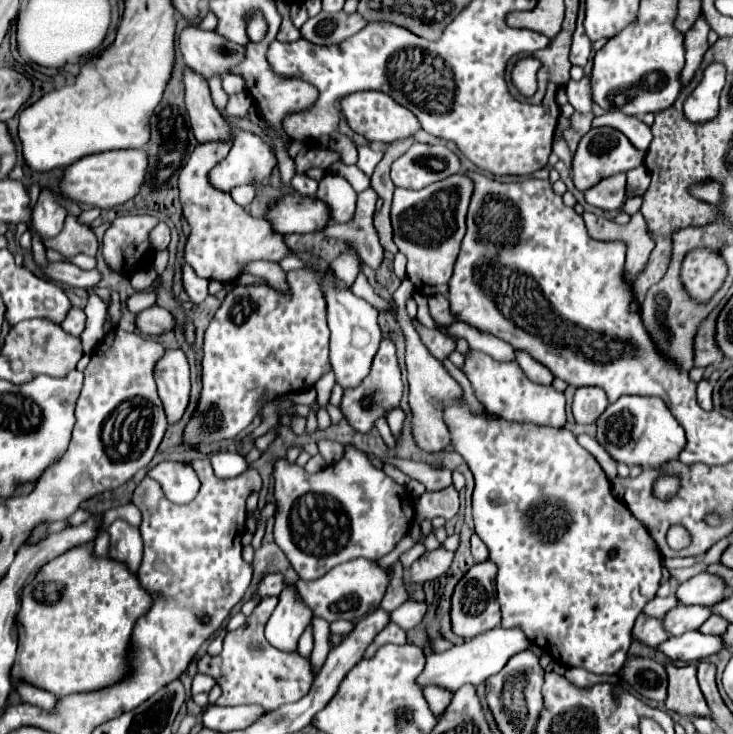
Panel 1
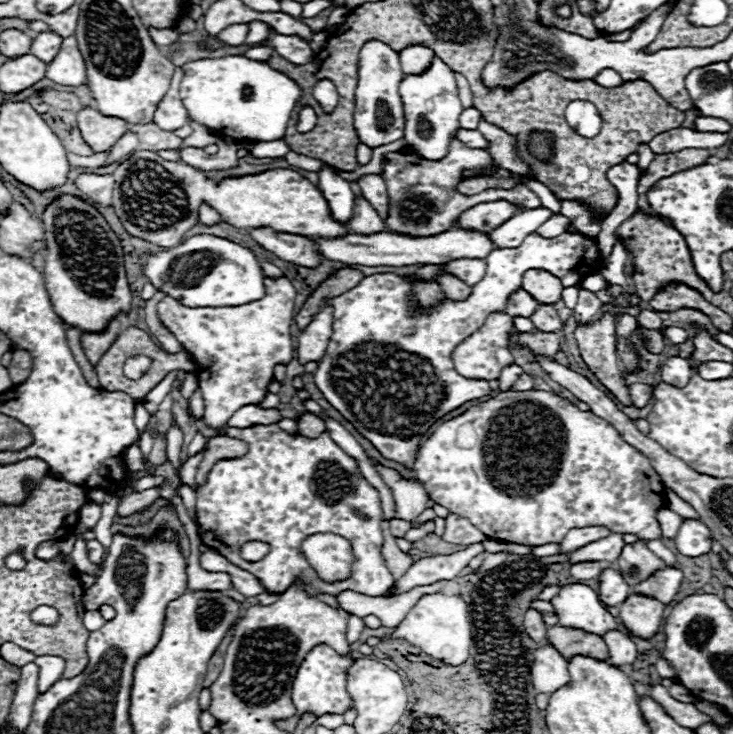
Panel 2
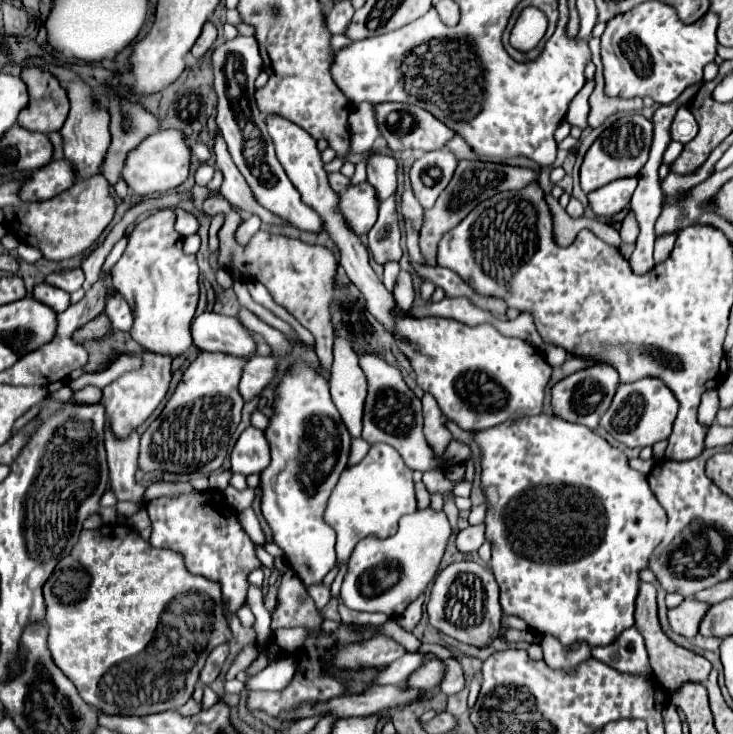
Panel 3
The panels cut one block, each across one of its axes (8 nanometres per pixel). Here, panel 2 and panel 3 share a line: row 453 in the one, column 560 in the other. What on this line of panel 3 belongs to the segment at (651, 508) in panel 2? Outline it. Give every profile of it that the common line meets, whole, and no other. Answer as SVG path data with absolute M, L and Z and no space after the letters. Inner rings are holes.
M548 414L526 416L526 418L520 418L520 420L514 420L514 422L506 422L506 424L502 424L502 426L494 426L494 428L488 428L488 430L482 430L482 432L474 432L474 438L476 438L476 444L478 444L480 450L482 450L482 490L484 490L484 494L486 494L486 504L488 504L488 514L486 514L486 540L492 544L492 560L490 560L490 564L492 564L492 574L496 576L496 582L498 582L498 586L500 586L500 604L502 604L502 610L504 610L506 614L516 614L516 616L520 616L522 620L526 620L526 624L530 626L530 630L536 630L538 634L552 634L552 636L556 636L558 640L566 642L566 646L570 646L570 644L576 642L576 640L586 640L590 646L606 646L606 644L610 644L622 630L626 630L628 626L634 624L634 616L632 616L632 614L634 614L634 600L636 600L638 582L640 582L638 572L648 566L648 558L650 558L652 550L662 542L664 532L666 532L666 512L664 512L664 508L658 504L658 500L654 498L654 494L652 494L652 490L650 490L650 486L648 486L646 474L630 468L628 456L626 456L622 450L610 446L602 436L598 436L598 434L592 432L590 428L586 428L586 426L582 426L582 424L572 424L572 422L560 420L558 416L548 416Z

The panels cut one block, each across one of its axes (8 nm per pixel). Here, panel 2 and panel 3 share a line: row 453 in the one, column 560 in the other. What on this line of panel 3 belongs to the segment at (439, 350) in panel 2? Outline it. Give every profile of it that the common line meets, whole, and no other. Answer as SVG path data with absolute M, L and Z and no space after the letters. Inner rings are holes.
M592 364L584 370L578 370L552 386L552 412L554 412L554 416L558 416L566 422L584 424L594 430L598 426L600 416L608 410L618 382L620 380L618 380L616 368L606 366L606 364ZM586 380L594 380L594 382L586 382Z

